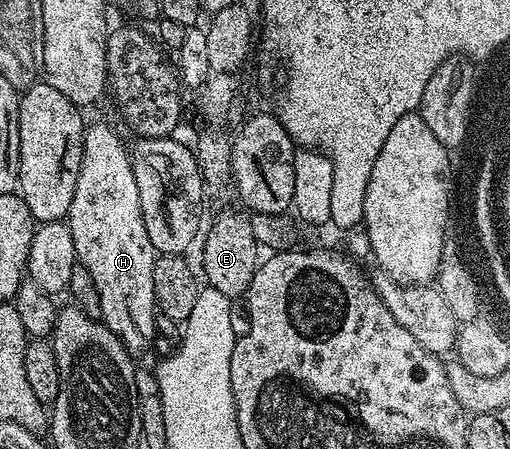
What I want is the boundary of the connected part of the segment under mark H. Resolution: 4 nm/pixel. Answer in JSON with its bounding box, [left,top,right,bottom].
[68,122,156,356]

